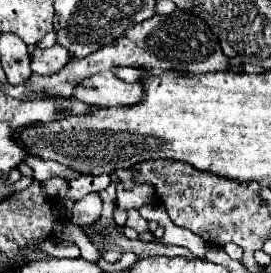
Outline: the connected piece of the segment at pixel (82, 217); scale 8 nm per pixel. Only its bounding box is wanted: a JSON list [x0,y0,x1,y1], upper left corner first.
[72,192,102,226]

